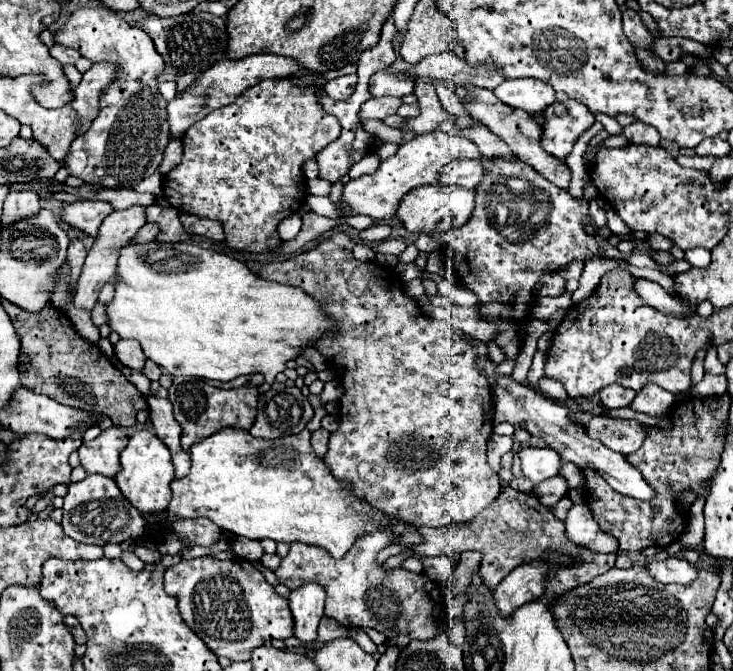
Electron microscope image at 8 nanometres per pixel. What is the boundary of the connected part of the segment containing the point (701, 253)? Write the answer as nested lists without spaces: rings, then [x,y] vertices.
[[[693,248],[693,250],[687,250],[685,252],[685,258],[697,266],[697,268],[705,268],[709,264],[709,250],[705,248]]]

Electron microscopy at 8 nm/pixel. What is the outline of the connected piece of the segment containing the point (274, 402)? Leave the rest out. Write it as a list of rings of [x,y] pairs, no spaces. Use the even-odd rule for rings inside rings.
[[[297,386],[283,390],[267,390],[259,396],[257,418],[251,426],[253,436],[281,438],[299,434],[313,418],[313,406]]]

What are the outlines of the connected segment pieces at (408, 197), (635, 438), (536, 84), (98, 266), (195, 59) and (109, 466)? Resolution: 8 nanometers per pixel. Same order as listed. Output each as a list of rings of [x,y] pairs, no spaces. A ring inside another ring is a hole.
[[[445,184],[419,186],[403,196],[403,200],[399,202],[397,218],[413,234],[423,234],[423,232],[431,232],[431,230],[443,232],[443,230],[459,228],[471,218],[473,200],[475,200],[475,190],[467,190],[467,188],[459,188],[459,186],[445,186]]]
[[[575,412],[575,418],[587,428],[587,434],[605,442],[605,446],[616,452],[629,455],[641,448],[646,433],[645,426],[637,420],[611,418],[611,416],[595,415],[591,412]]]
[[[505,80],[495,90],[495,96],[511,108],[519,108],[529,114],[543,112],[547,106],[555,102],[555,90],[551,84],[543,84],[541,80]]]
[[[135,204],[135,206],[131,206],[131,208],[125,208],[125,210],[115,210],[115,212],[111,212],[111,214],[103,220],[103,224],[101,224],[101,228],[99,228],[99,234],[97,234],[97,242],[95,242],[93,248],[89,250],[89,254],[87,254],[87,258],[85,258],[85,264],[83,264],[83,272],[81,272],[79,280],[77,280],[77,294],[75,294],[75,298],[73,298],[73,306],[75,306],[75,308],[91,310],[91,308],[97,304],[97,294],[99,294],[101,286],[103,286],[109,278],[113,278],[113,274],[115,274],[115,266],[117,266],[117,264],[115,264],[115,258],[117,258],[115,250],[117,250],[119,246],[127,244],[127,242],[137,234],[137,230],[139,230],[141,226],[145,226],[145,222],[147,222],[147,214],[145,214],[145,208],[143,208],[141,204]]]
[[[207,12],[181,14],[175,18],[149,16],[145,20],[135,22],[135,26],[143,28],[151,36],[151,40],[153,40],[157,52],[163,56],[165,64],[169,68],[177,68],[179,72],[201,74],[201,72],[205,72],[205,68],[211,68],[213,64],[227,58],[227,42],[229,42],[227,24],[223,18],[217,18],[213,14],[207,14]]]
[[[105,428],[95,440],[83,442],[79,448],[81,466],[87,474],[101,474],[113,478],[119,470],[119,454],[127,446],[127,432],[123,428]]]

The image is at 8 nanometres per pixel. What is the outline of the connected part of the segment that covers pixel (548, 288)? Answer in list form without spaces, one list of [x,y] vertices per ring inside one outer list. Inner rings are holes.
[[[557,272],[543,275],[536,285],[536,296],[557,297],[565,292],[566,280]]]

